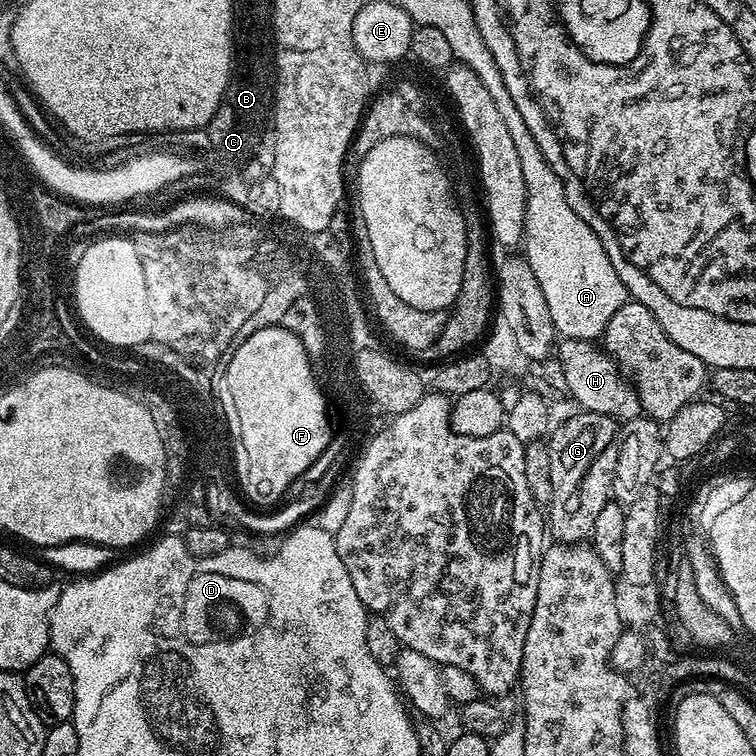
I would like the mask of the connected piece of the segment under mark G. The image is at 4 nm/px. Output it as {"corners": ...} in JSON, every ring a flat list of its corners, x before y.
{"corners":[[576,410,560,425,551,429,547,437,550,452,550,500,546,505,546,532,558,544,583,544,594,530,594,522,602,506,610,502,612,483,614,482,614,466,618,466,618,421,613,416,603,416,583,410]]}

